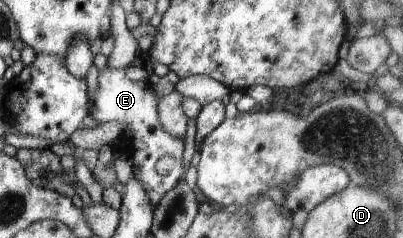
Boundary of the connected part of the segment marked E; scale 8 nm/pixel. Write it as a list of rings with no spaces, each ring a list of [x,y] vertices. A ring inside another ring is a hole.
[[[107,64],[99,70],[98,88],[94,91],[93,98],[89,100],[89,114],[98,124],[104,124],[108,121],[119,121],[123,123],[123,134],[127,135],[128,142],[125,149],[127,154],[133,160],[133,177],[143,185],[147,191],[147,199],[155,207],[165,193],[175,189],[183,177],[183,145],[184,139],[179,139],[167,130],[163,129],[158,114],[158,103],[160,97],[153,91],[151,85],[145,81],[139,81],[138,78],[129,78],[124,75],[126,69],[111,69]],[[161,157],[173,157],[176,164],[167,175],[159,175],[155,165]]]

